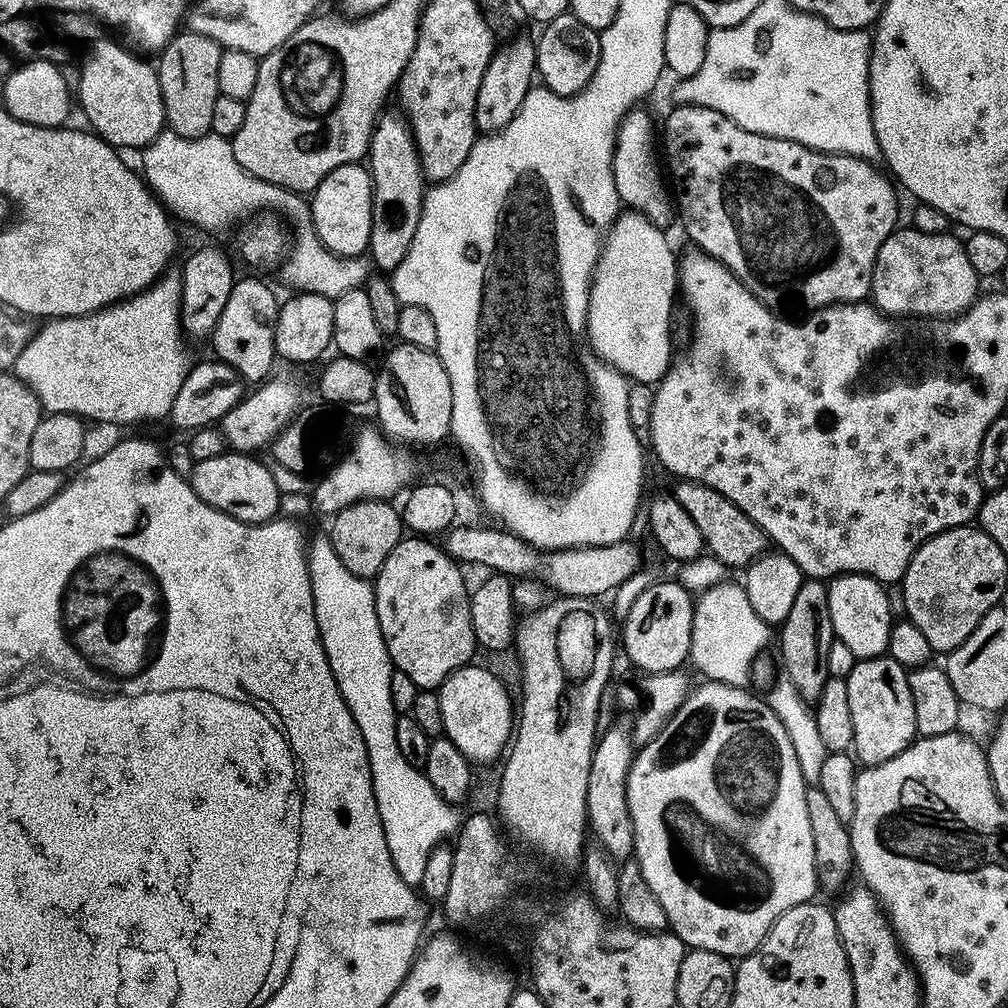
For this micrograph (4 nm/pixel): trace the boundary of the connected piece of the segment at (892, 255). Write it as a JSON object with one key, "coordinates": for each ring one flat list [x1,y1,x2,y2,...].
{"coordinates":[[911,226,903,228,892,232,890,238,882,242,882,250,878,250,870,293,876,307,896,318,951,318,960,315,977,299,976,287,982,284,974,266,970,266,970,258,966,258,964,240,955,240,948,232,926,234]]}

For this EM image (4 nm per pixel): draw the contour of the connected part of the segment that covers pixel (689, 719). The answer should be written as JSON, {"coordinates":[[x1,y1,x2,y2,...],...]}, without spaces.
{"coordinates":[[705,679,689,691,688,696,678,706,678,710,662,726,657,736,651,737,644,749,637,751,632,757,632,765,628,771,626,782,626,802,632,826,634,828,634,858,642,870,642,878,654,890,658,902,662,902,662,910,666,910,671,931,689,949,701,948,714,950,714,954,722,954,729,958,748,956,768,936,774,922,786,910,799,904,807,904,818,892,816,883,816,863,814,862,814,838,810,834,810,817,806,815,806,785,802,778,802,770,798,766,798,758,794,754,794,746,790,742,790,734,786,734,786,726,774,714,767,699,755,696,755,691,748,692,747,687,736,688,732,684,723,684,717,680]]}

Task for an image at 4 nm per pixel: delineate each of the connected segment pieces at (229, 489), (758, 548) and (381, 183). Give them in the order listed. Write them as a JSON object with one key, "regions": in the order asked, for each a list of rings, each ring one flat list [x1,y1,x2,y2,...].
{"regions":[[[225,450,206,461,193,463,190,483,192,489,210,506,230,514,247,524,264,524,280,512,282,489,276,485,272,472,257,457,238,451]],[[680,480,677,485,674,495,678,506,694,518,694,526,698,526,698,531,702,533,707,555,713,561,724,564,728,570,743,570,764,555,770,544,768,535,753,520,746,518,746,514,742,514,730,498,722,498,718,490,710,490,710,486,693,480]],[[386,112,377,119,366,158,373,192,371,234,367,251,373,267,384,271,384,274,390,274,401,264,412,244,426,188,411,129,403,117,396,116]]]}

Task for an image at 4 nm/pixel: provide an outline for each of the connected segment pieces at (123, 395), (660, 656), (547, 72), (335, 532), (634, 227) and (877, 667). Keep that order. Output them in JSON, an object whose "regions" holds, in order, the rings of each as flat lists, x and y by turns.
{"regions":[[[165,274,150,288,145,288,137,296,129,296,127,300,117,300,115,304,109,304,106,308,99,308,97,312,91,312,89,316,62,316,47,321,44,329,37,331,26,342,26,346,16,359,14,374,20,379,20,383,28,389,32,395,38,398,41,409,45,413,68,413,79,418,87,418,89,421,116,423,121,426,128,424,140,424,143,420,160,420,169,415,172,403,180,389,180,383,190,367,190,359,184,353,180,345,182,329,180,326,180,277,176,274]],[[657,579,638,595,629,616,622,622,622,652,641,673,674,672,685,667,692,651,694,596,675,579]],[[569,11,561,13,539,30,540,40,535,41,536,71,543,87,559,96,575,96,590,82,590,78,600,60,600,37,597,29,578,22]],[[359,500,357,504,346,504,331,520,330,539,338,558,342,558,350,574,358,574,366,581,380,573,386,558,390,558,390,550,398,546,406,532,401,509,388,500]],[[624,210,617,215,612,222,612,227,607,229,606,239,603,241,600,256,596,259,596,264,592,267,592,283,588,286,588,323,586,325,586,340,593,352,600,357,604,363,616,369,621,376,629,381,641,380,644,384,654,386,659,383,668,366,674,358,672,352,672,303,678,300,678,258,672,254,672,248,668,245,665,229,659,228,654,222,650,222,640,212]],[[890,655,857,659,847,676,850,690,850,718,854,722,851,751,861,765,881,764,906,750,917,739,914,700,910,698,908,672]]]}

